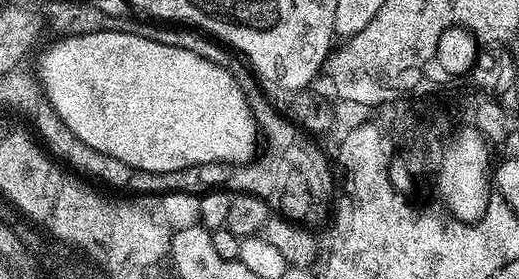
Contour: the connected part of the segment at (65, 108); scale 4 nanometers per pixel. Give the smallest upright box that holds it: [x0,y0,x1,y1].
[40,31,259,173]

